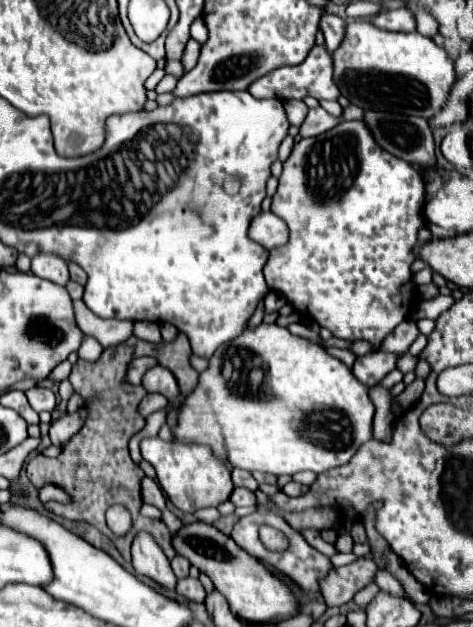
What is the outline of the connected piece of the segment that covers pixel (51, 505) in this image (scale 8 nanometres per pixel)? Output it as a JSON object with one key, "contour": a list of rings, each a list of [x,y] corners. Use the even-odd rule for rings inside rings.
{"contour":[[[129,337],[125,343],[117,347],[109,347],[103,351],[101,359],[95,363],[87,361],[77,361],[71,369],[69,381],[75,387],[75,391],[83,397],[85,409],[87,409],[87,419],[85,425],[81,427],[79,433],[75,433],[61,449],[61,455],[55,459],[49,459],[45,455],[35,455],[27,463],[27,477],[29,481],[41,489],[43,485],[55,485],[61,487],[71,501],[69,503],[59,503],[59,501],[49,501],[45,503],[47,509],[53,513],[73,519],[73,521],[87,521],[93,527],[97,527],[101,533],[105,533],[117,547],[117,551],[123,555],[125,561],[131,561],[131,541],[135,539],[135,533],[147,531],[155,535],[157,545],[163,549],[167,559],[175,557],[175,549],[171,547],[171,533],[165,527],[163,521],[159,519],[145,519],[139,515],[139,509],[143,505],[141,501],[141,481],[145,477],[143,469],[133,463],[129,455],[129,439],[139,433],[145,427],[145,419],[139,415],[137,405],[141,403],[143,395],[147,393],[143,387],[129,385],[125,381],[127,367],[135,355],[155,355],[155,345],[141,341],[137,337]],[[111,505],[125,505],[133,513],[133,529],[125,537],[117,537],[107,529],[105,523],[105,511]]]}

